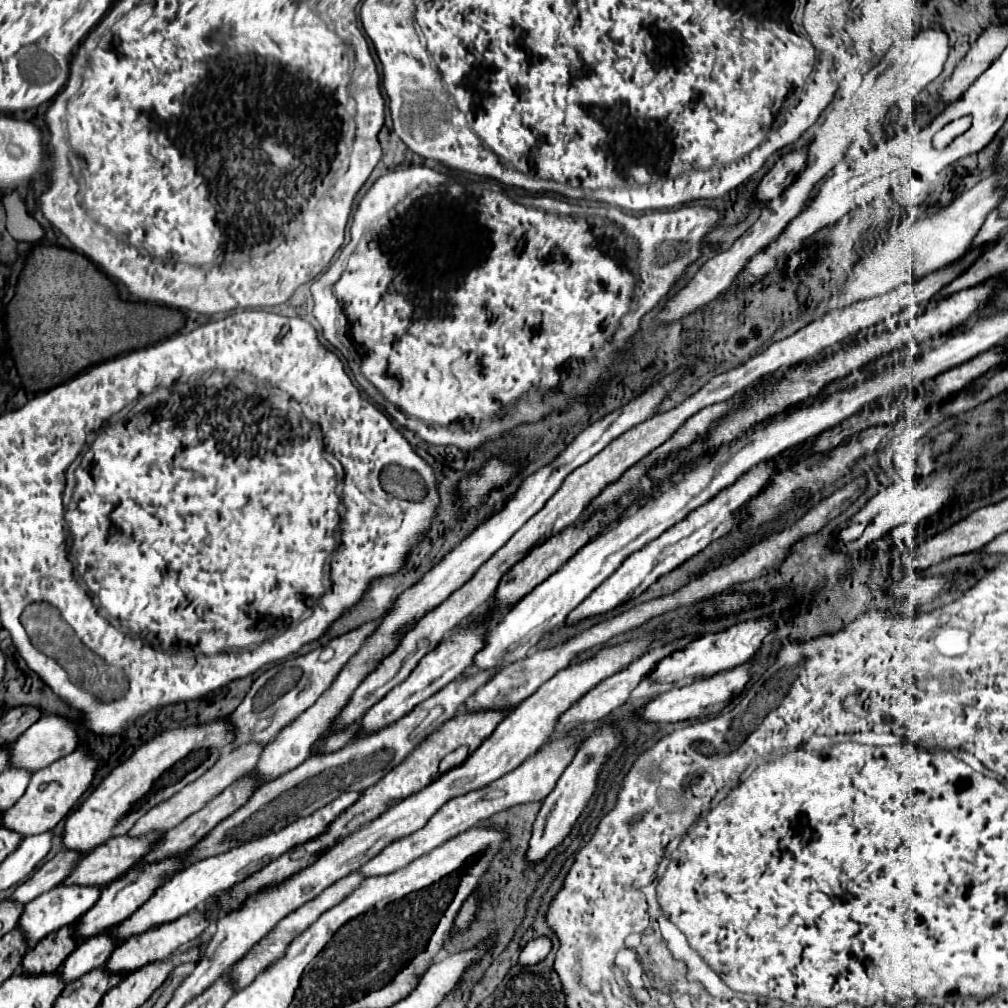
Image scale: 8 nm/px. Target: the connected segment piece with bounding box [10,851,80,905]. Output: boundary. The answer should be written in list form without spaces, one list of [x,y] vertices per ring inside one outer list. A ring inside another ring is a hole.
[[[60,851],[50,861],[46,861],[28,881],[16,887],[16,891],[10,895],[10,901],[16,901],[20,905],[30,903],[30,899],[36,899],[38,895],[54,889],[80,861],[80,855],[74,851]]]

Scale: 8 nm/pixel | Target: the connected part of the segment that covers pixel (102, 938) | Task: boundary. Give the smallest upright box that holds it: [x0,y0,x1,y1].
[62,933,114,983]

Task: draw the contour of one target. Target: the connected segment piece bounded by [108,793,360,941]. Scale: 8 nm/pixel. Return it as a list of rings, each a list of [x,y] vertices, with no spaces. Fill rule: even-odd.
[[[344,793],[338,799],[334,799],[330,805],[318,809],[310,817],[304,817],[304,819],[298,819],[296,823],[290,823],[288,827],[284,827],[278,833],[262,835],[260,839],[254,839],[254,841],[248,841],[248,843],[244,843],[240,847],[234,847],[228,853],[214,855],[214,857],[208,857],[208,859],[202,859],[202,861],[190,865],[186,871],[176,873],[170,881],[166,881],[162,887],[158,887],[158,891],[154,891],[154,895],[140,909],[136,909],[128,919],[124,919],[122,923],[110,927],[108,935],[114,941],[126,941],[132,935],[146,933],[146,931],[150,931],[150,929],[154,929],[158,925],[172,923],[174,919],[178,919],[178,917],[182,917],[182,915],[186,915],[186,913],[190,913],[194,909],[200,909],[204,903],[208,903],[210,899],[214,899],[214,895],[220,895],[220,891],[226,891],[226,889],[234,887],[234,883],[240,883],[242,879],[250,877],[254,871],[260,871],[266,863],[278,859],[278,855],[290,851],[292,847],[296,847],[300,843],[306,843],[308,839],[318,837],[320,833],[324,833],[326,827],[346,807],[350,807],[352,803],[356,803],[358,797],[360,797],[360,793]]]

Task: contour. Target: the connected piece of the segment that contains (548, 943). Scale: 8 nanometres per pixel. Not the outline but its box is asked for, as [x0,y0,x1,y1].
[520,937,552,965]

